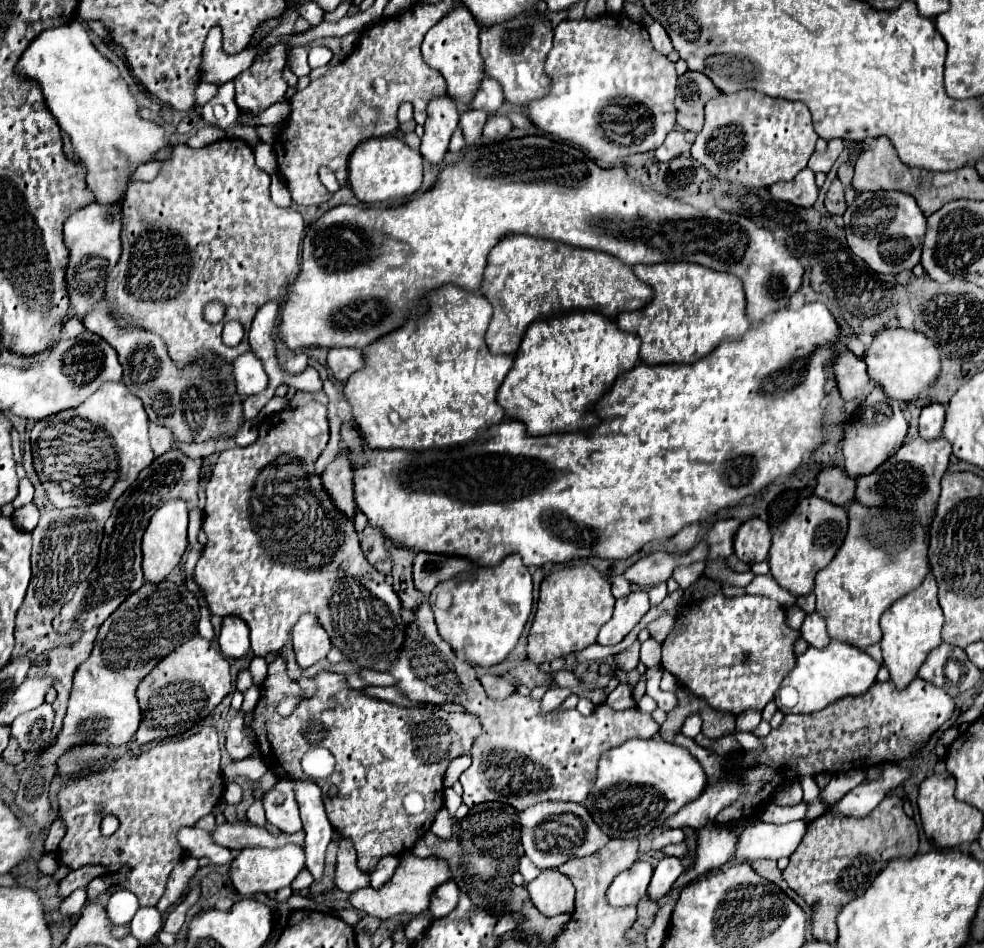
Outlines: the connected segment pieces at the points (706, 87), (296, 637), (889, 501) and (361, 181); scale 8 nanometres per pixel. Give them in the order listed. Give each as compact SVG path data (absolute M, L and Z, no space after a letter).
M684 72L678 78L678 96L676 96L676 108L678 118L676 122L690 130L698 132L704 122L704 104L710 98L716 98L720 90L706 78L702 72Z
M302 614L300 620L294 624L292 644L294 644L296 662L302 670L326 658L326 654L332 648L326 630L322 630L320 622L312 614Z
M914 438L906 442L890 460L880 464L874 472L858 478L854 500L862 506L888 506L904 512L916 512L920 524L926 528L932 524L936 516L938 496L940 496L940 478L948 470L948 458L952 454L952 444L946 438L936 438L934 442L926 442L922 438Z
M394 136L366 140L350 156L348 182L360 202L372 204L410 198L422 186L422 154Z

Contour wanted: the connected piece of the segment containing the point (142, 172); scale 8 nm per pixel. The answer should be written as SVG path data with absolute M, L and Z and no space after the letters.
M154 160L154 162L148 162L146 166L140 166L134 174L134 182L136 180L152 180L162 168L162 160Z

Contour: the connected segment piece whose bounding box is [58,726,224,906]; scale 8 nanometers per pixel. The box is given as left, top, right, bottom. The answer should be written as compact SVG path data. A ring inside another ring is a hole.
M204 726L198 734L186 738L186 740L158 744L152 750L142 752L136 758L124 756L124 758L116 760L110 768L90 774L84 780L74 780L72 784L68 784L60 790L60 794L58 794L60 816L66 822L66 836L62 838L62 842L58 846L58 858L62 864L70 866L72 870L76 870L84 864L106 864L112 874L122 864L128 864L132 868L132 874L124 880L114 878L114 884L136 894L140 900L140 906L156 906L156 902L164 894L168 874L172 872L174 864L180 858L184 858L184 852L180 850L180 846L176 842L178 828L194 826L198 818L210 814L214 804L222 796L222 792L224 792L224 782L222 782L222 774L220 774L220 748L218 748L216 728ZM98 808L104 810L102 816L96 814ZM106 814L114 814L120 820L120 828L108 838L100 834L100 822Z

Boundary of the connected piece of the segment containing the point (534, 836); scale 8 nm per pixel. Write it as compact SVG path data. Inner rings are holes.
M540 802L520 814L522 846L526 856L538 868L558 868L572 858L584 858L598 852L610 838L598 830L590 812L574 802Z

